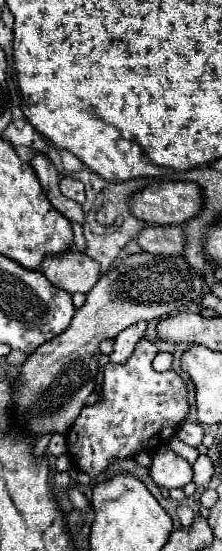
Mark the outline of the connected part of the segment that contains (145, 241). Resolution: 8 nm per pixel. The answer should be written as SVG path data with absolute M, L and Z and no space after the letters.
M147 226L137 236L137 242L145 252L159 256L183 254L187 244L183 226Z

